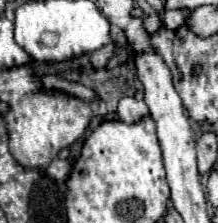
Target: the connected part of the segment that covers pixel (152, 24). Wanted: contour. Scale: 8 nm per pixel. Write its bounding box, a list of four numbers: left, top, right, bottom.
[143,16,165,34]

